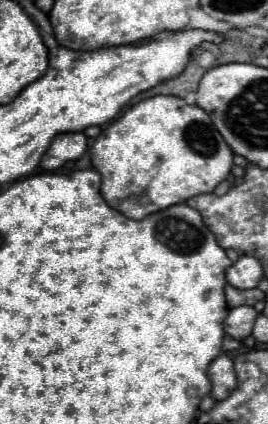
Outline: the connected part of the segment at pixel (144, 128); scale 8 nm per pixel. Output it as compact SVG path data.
M155 95L133 105L103 129L91 147L91 163L103 177L105 201L129 219L143 219L151 211L213 193L233 169L233 151L203 109L183 105L181 97Z

